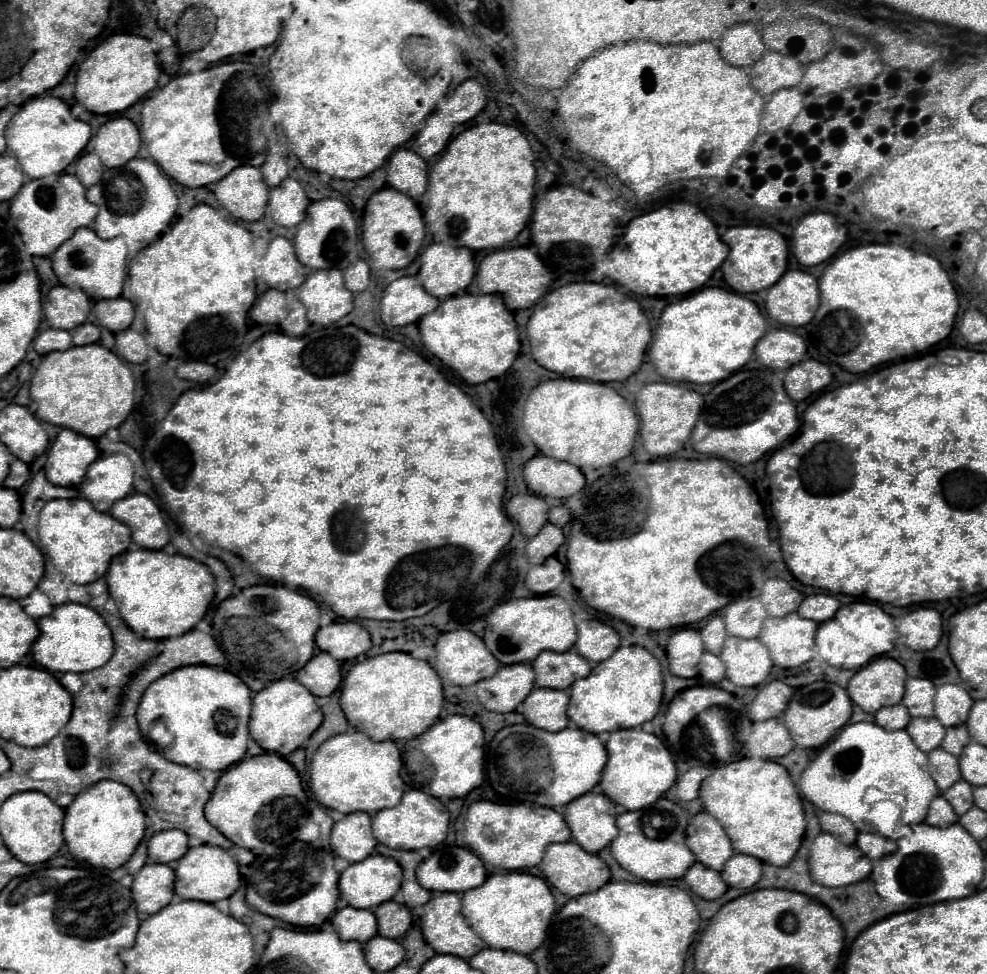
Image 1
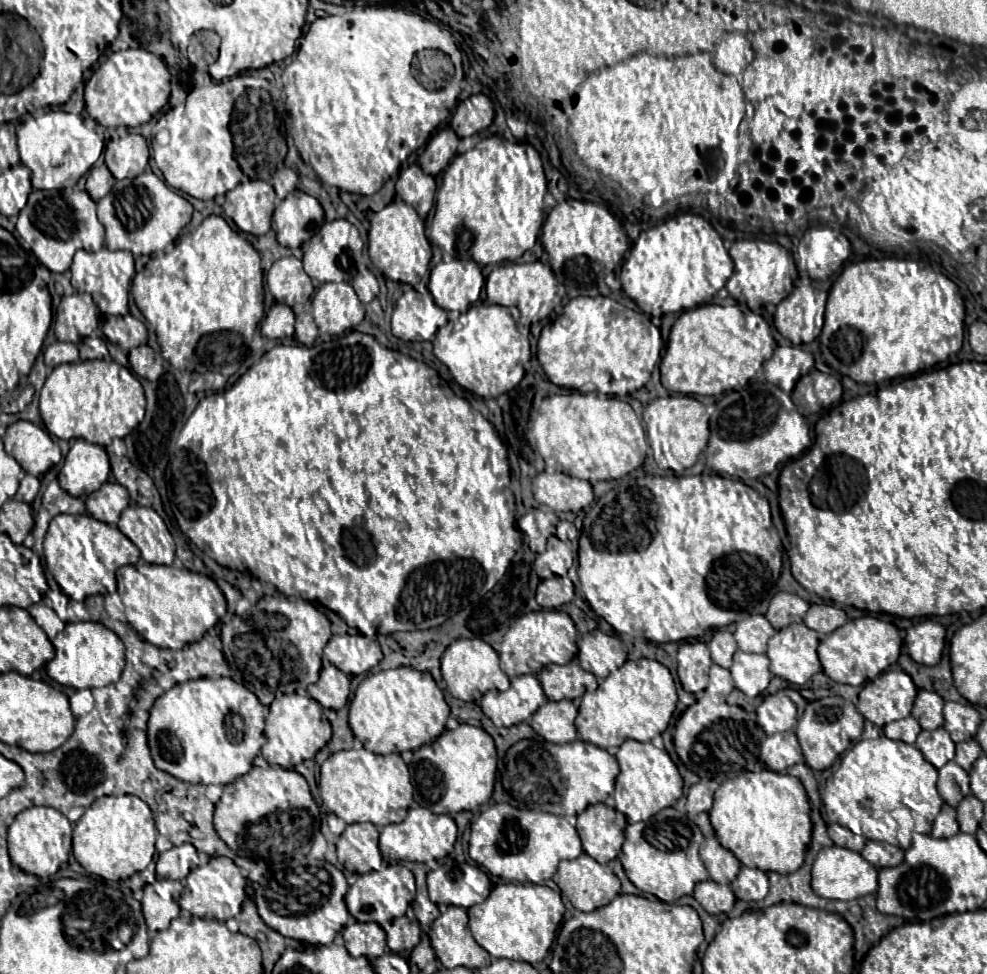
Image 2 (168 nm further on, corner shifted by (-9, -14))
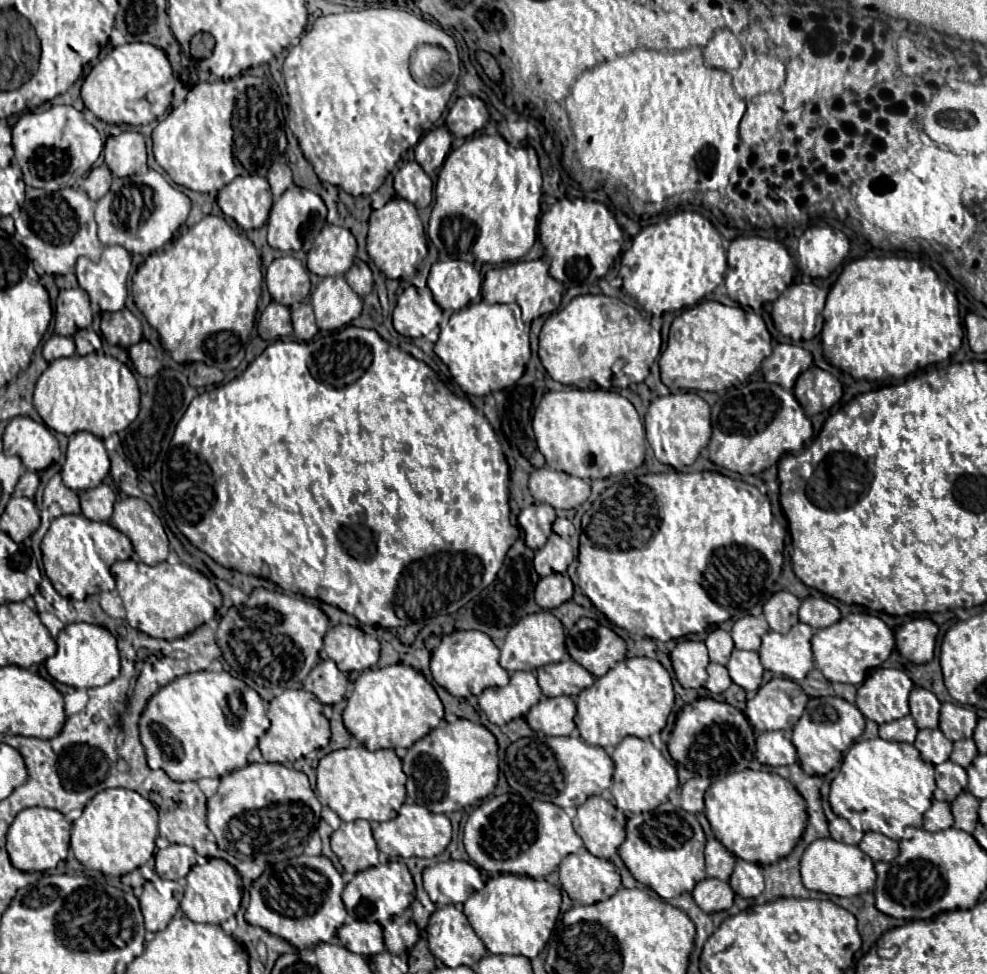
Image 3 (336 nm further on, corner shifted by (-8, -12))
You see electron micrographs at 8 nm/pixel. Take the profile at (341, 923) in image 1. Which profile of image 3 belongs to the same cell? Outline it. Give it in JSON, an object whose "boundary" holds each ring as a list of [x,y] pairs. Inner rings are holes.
{"boundary":[[[364,920],[346,922],[344,926],[338,928],[338,938],[340,944],[354,954],[374,956],[384,950],[382,928],[376,922],[364,922]]]}

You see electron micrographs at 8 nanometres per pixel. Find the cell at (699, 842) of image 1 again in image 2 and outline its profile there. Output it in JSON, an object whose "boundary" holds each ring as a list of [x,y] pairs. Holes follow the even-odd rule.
{"boundary":[[[715,836],[703,840],[699,854],[711,880],[729,884],[733,882],[733,878],[737,878],[737,870],[741,868],[741,862],[735,858],[731,850],[725,850]]]}

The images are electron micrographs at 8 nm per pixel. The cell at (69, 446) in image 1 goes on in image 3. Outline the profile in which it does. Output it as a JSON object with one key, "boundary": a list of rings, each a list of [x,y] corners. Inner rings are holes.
{"boundary":[[[90,432],[70,436],[62,480],[72,490],[96,488],[110,470],[110,458],[104,442]]]}

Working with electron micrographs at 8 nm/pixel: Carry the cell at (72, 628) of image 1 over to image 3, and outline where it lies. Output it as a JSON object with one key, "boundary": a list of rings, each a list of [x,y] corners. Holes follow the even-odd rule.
{"boundary":[[[68,624],[56,638],[58,650],[52,658],[46,660],[48,674],[74,688],[94,688],[104,686],[120,674],[120,656],[116,648],[116,638],[102,626],[94,624]]]}

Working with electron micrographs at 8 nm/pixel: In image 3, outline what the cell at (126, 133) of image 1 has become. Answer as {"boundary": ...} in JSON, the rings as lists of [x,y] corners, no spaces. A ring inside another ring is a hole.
{"boundary":[[[122,132],[120,136],[110,136],[104,148],[106,166],[112,170],[114,176],[132,176],[146,164],[146,144],[140,132]]]}

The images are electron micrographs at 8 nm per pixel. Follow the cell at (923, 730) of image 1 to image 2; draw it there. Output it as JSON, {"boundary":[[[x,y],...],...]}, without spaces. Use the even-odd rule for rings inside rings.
{"boundary":[[[937,728],[937,730],[923,730],[917,736],[915,746],[923,752],[923,756],[935,766],[941,768],[945,762],[953,760],[955,756],[955,744],[949,738],[949,732],[945,728]]]}

